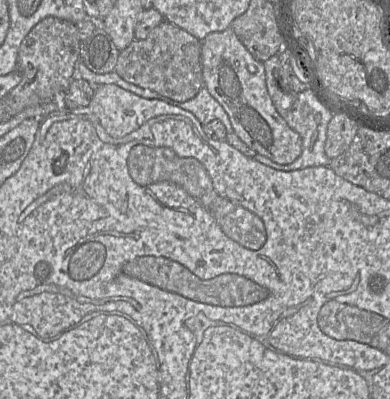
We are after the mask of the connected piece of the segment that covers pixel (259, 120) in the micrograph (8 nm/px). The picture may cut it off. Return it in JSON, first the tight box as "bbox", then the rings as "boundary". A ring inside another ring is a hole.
{"bbox":[201,27,302,164],"boundary":[[[228,27],[221,32],[209,33],[201,41],[201,65],[203,85],[226,111],[233,131],[251,149],[278,164],[294,162],[302,152],[302,139],[276,110],[266,87],[263,62],[257,60]]]}

